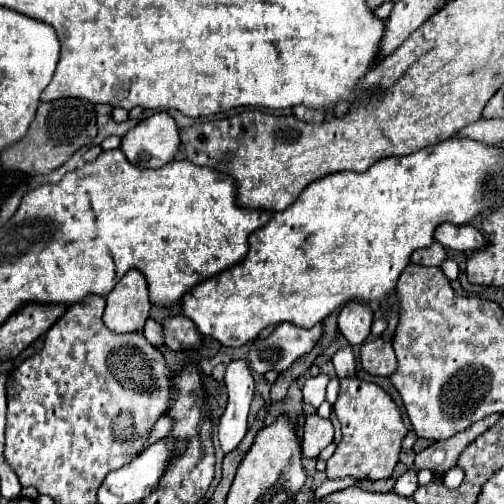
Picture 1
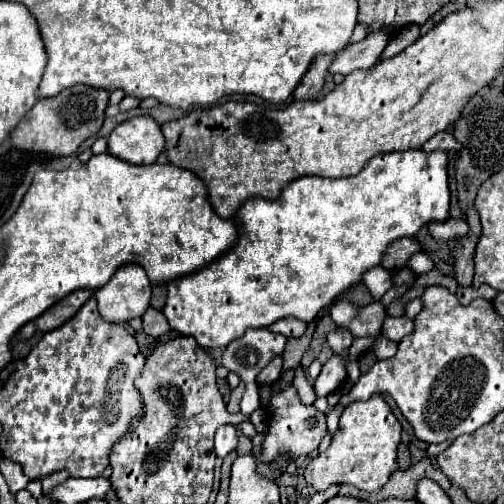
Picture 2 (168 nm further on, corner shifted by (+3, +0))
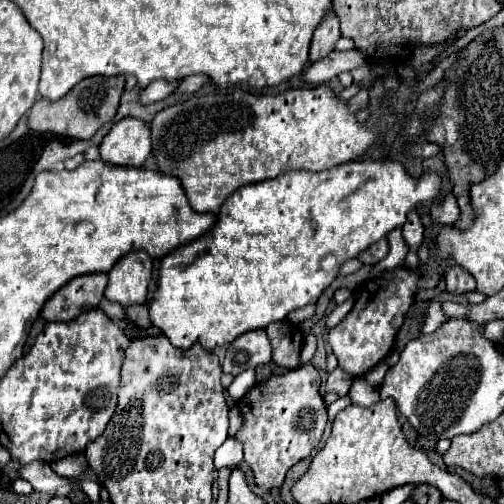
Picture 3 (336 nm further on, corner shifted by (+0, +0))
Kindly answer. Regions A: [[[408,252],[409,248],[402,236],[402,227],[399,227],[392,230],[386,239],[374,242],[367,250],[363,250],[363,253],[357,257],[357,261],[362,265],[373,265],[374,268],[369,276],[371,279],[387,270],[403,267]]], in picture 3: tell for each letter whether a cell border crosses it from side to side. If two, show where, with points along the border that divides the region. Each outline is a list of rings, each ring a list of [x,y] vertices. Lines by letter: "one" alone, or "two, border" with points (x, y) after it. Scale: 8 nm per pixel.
A: two, border (386, 238), (387, 252), (378, 263), (373, 265)

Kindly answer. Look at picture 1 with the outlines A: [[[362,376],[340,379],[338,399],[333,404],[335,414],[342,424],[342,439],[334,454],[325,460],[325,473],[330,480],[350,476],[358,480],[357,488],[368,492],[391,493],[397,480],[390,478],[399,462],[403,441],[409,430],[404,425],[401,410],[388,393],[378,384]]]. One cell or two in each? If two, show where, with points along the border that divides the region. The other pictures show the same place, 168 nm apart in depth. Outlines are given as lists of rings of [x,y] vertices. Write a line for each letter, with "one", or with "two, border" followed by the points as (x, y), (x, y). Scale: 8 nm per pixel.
A: two, border (389, 478), (373, 480), (358, 480)

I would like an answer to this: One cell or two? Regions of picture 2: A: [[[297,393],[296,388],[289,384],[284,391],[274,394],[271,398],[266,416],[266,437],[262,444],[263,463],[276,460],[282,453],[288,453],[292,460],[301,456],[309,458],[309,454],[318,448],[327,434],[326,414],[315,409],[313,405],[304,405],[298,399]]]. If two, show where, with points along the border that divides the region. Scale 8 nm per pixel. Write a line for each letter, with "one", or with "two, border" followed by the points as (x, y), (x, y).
A: one

